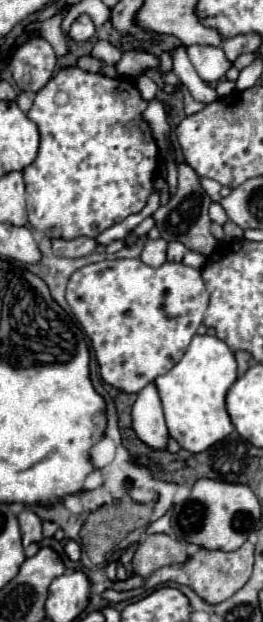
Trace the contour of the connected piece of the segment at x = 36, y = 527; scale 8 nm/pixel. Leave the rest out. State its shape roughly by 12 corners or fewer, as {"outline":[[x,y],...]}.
{"outline":[[34,511],[18,515],[22,543],[42,541],[42,521]]}

